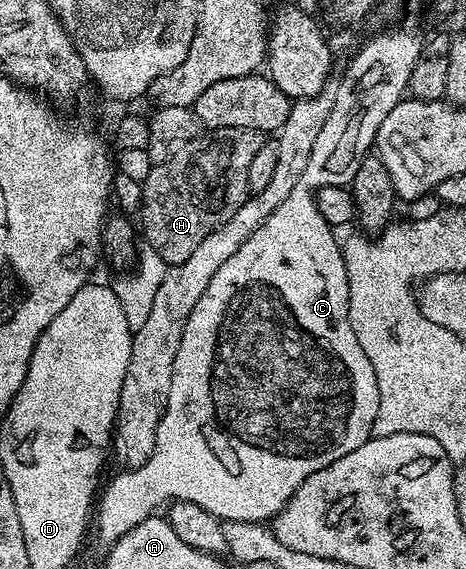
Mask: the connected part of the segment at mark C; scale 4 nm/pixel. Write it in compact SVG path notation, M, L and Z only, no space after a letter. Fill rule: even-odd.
M302 183L299 186L295 186L295 190L291 190L291 194L287 194L287 198L284 202L253 231L251 238L247 238L247 242L243 242L243 246L239 246L239 250L235 250L235 254L231 254L231 258L215 272L215 278L211 278L207 290L203 290L203 298L199 298L199 302L195 302L195 310L191 310L191 318L187 318L187 326L183 330L183 342L179 342L179 354L175 354L175 370L171 374L171 394L167 398L165 413L161 415L159 430L155 434L155 450L151 454L149 461L143 466L132 470L121 470L121 473L110 482L102 498L100 495L97 506L99 516L97 518L96 515L95 524L97 520L97 540L102 544L102 549L108 550L112 548L115 542L119 542L119 538L123 538L123 534L127 534L127 530L133 530L135 526L139 526L139 522L143 522L147 517L154 515L154 513L158 511L157 504L163 503L162 505L164 505L166 502L186 500L192 504L197 504L203 510L207 510L211 514L215 514L221 521L268 521L281 511L285 503L293 497L297 487L299 487L308 476L315 474L315 470L323 470L323 466L331 466L331 462L343 458L343 454L351 454L351 450L363 446L365 441L370 439L373 431L373 423L375 422L375 414L379 410L379 386L375 378L375 370L371 366L371 362L367 362L367 354L363 354L363 350L355 338L355 330L349 321L349 279L347 278L347 270L345 269L346 257L343 255L343 252L341 256L341 248L337 245L336 238L333 237L333 235L335 235L334 229L325 221L323 214L319 214L316 195L314 195L312 191L308 192L307 188L308 187Z

